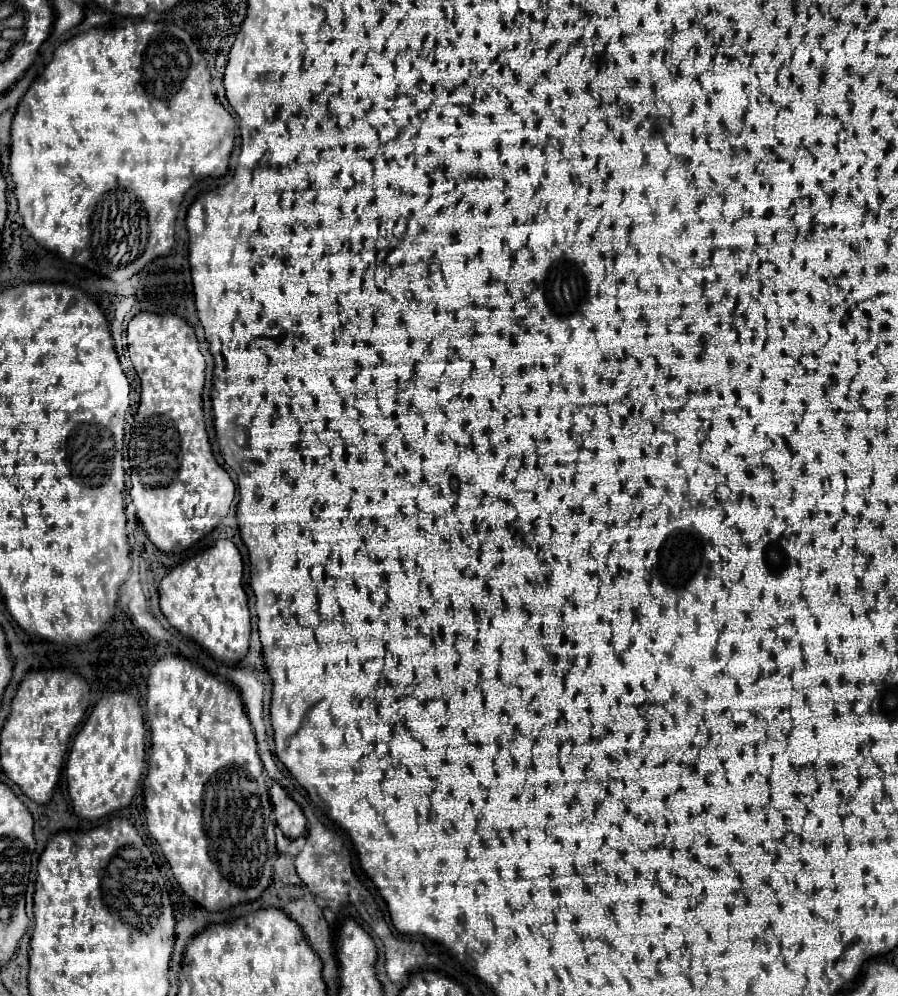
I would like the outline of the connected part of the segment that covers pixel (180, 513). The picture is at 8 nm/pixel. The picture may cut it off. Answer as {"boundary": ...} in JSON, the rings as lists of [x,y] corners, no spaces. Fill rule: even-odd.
{"boundary":[[[140,312],[136,314],[130,322],[128,322],[128,354],[130,354],[130,360],[134,364],[134,370],[140,378],[140,406],[138,406],[138,412],[132,415],[131,410],[131,395],[130,393],[130,409],[126,410],[126,424],[124,424],[124,436],[128,430],[132,430],[132,438],[130,438],[130,450],[128,450],[128,458],[130,458],[130,480],[132,480],[132,488],[130,488],[130,494],[132,494],[132,500],[134,500],[134,506],[136,506],[136,516],[142,524],[142,528],[146,530],[148,538],[166,554],[178,554],[178,552],[184,552],[188,550],[192,544],[196,544],[200,538],[204,538],[208,532],[212,532],[216,528],[216,524],[226,516],[232,500],[234,500],[234,482],[230,480],[228,472],[214,460],[214,454],[212,454],[212,448],[210,448],[210,442],[208,442],[208,434],[206,434],[206,426],[204,426],[204,414],[202,414],[202,386],[204,386],[204,366],[206,366],[206,360],[200,352],[200,344],[196,340],[196,334],[192,330],[192,326],[188,322],[184,322],[180,316],[176,314],[152,314],[152,312]]]}

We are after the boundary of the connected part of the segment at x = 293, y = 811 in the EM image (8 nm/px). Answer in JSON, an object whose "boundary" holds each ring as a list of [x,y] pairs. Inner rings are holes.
{"boundary":[[[272,784],[270,800],[274,806],[276,826],[284,832],[286,838],[300,838],[306,834],[306,816],[302,808],[288,796],[288,792],[280,784]]]}

